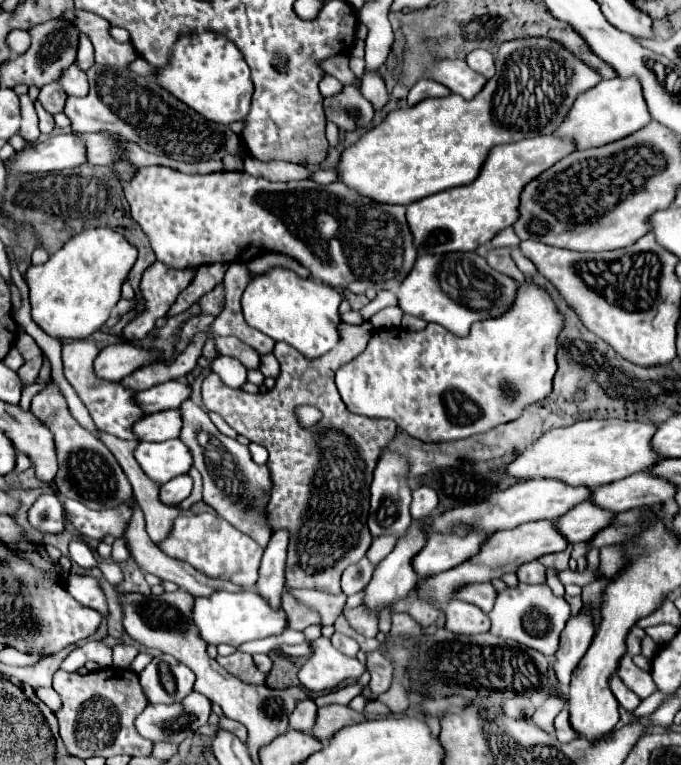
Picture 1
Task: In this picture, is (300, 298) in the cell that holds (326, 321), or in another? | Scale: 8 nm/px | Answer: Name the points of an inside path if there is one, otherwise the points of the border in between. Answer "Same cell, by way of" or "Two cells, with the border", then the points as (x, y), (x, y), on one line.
Same cell, by way of (313, 313)

